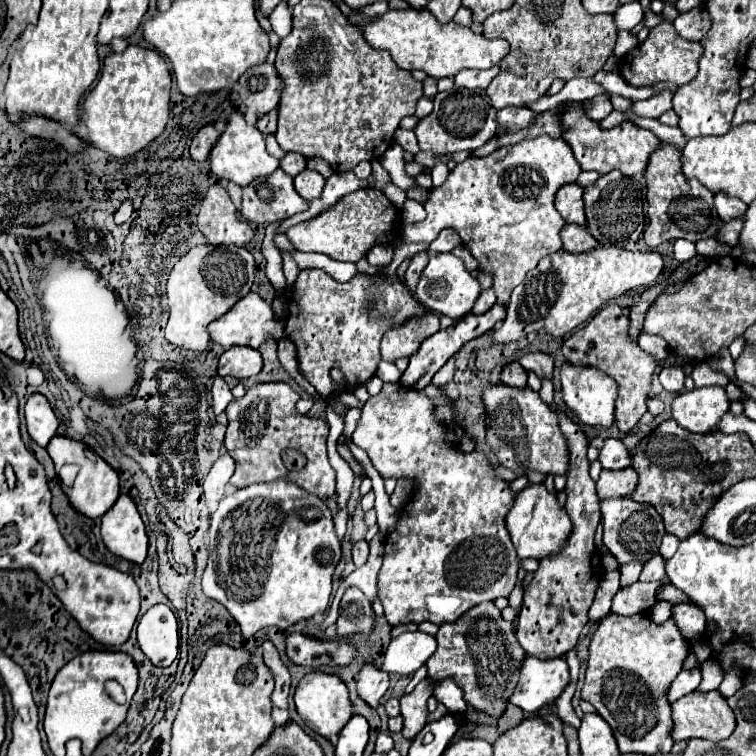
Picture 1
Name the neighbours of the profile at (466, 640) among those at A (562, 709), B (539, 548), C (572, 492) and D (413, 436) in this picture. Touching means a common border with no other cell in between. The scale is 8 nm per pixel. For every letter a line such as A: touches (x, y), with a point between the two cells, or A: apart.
A: apart
B: apart
C: touches (520, 644)
D: touches (461, 615)

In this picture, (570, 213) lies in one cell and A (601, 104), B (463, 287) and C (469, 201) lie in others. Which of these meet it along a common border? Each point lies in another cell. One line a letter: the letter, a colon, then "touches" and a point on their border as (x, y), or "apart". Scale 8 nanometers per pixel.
A: apart
B: apart
C: touches (554, 200)

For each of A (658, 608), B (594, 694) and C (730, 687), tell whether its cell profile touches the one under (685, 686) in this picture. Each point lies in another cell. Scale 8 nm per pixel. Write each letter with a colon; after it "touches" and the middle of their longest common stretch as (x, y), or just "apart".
A: apart
B: touches (671, 685)
C: apart

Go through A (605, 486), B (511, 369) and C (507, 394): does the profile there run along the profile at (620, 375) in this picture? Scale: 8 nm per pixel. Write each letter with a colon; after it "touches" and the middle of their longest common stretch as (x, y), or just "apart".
A: apart
B: apart
C: apart

